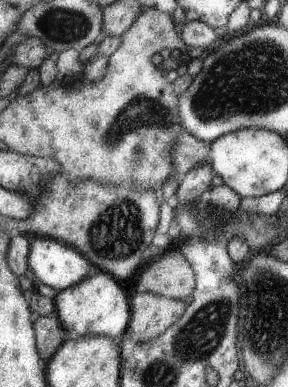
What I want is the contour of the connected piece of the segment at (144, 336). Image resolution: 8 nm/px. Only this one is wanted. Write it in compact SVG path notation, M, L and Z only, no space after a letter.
M136 290L131 300L132 316L128 334L145 343L167 331L187 310L184 301Z

